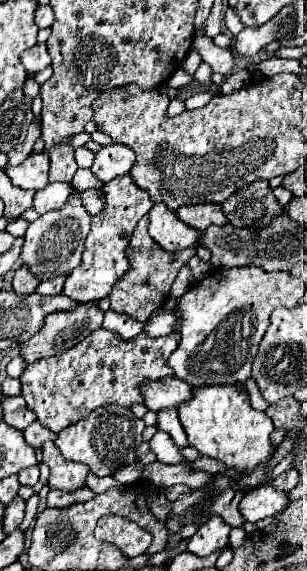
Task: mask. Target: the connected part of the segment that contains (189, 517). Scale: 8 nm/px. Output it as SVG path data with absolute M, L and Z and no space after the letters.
M212 473L206 487L190 489L188 493L182 493L172 505L170 505L170 517L164 521L168 529L168 537L180 535L180 537L192 537L200 525L204 525L210 517L218 515L222 517L230 527L240 527L244 523L244 517L240 515L238 503L242 499L242 491L236 489L236 481L224 473Z

